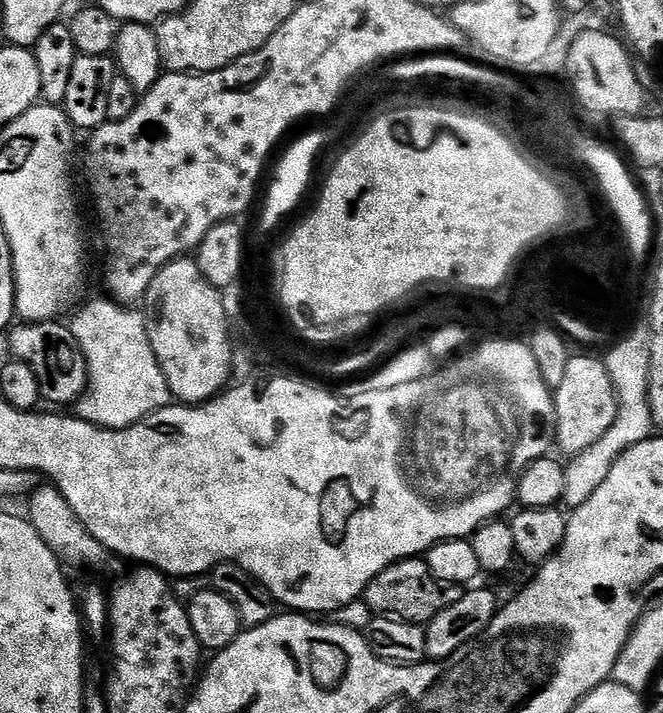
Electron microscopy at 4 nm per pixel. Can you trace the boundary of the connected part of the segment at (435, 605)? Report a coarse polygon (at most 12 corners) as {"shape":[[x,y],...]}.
{"shape":[[423,559],[400,560],[362,600],[380,618],[427,625],[465,589]]}

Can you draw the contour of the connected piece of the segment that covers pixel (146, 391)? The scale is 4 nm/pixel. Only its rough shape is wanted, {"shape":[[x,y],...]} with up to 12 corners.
{"shape":[[111,298],[70,320],[88,363],[74,412],[130,428],[169,407],[147,319]]}

